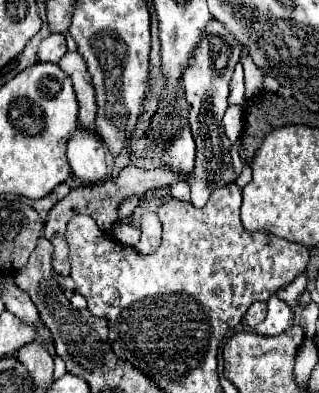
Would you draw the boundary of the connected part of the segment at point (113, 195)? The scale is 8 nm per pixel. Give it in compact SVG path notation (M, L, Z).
M129 164L127 168L123 168L119 172L119 176L115 180L105 180L103 184L99 186L77 186L73 188L63 200L59 200L47 220L45 220L45 228L43 228L43 236L55 246L55 258L53 258L53 268L57 274L61 276L69 276L69 260L67 260L67 254L69 254L69 246L65 242L65 228L67 228L67 222L75 216L75 214L89 214L101 230L111 230L111 226L117 222L117 216L119 216L119 206L133 198L133 196L141 196L145 194L147 190L153 190L153 188L159 188L159 186L167 186L167 184L173 184L173 182L179 182L179 180L187 180L187 176L177 176L177 172L169 172L167 168L157 168L157 170L141 170L133 164Z

